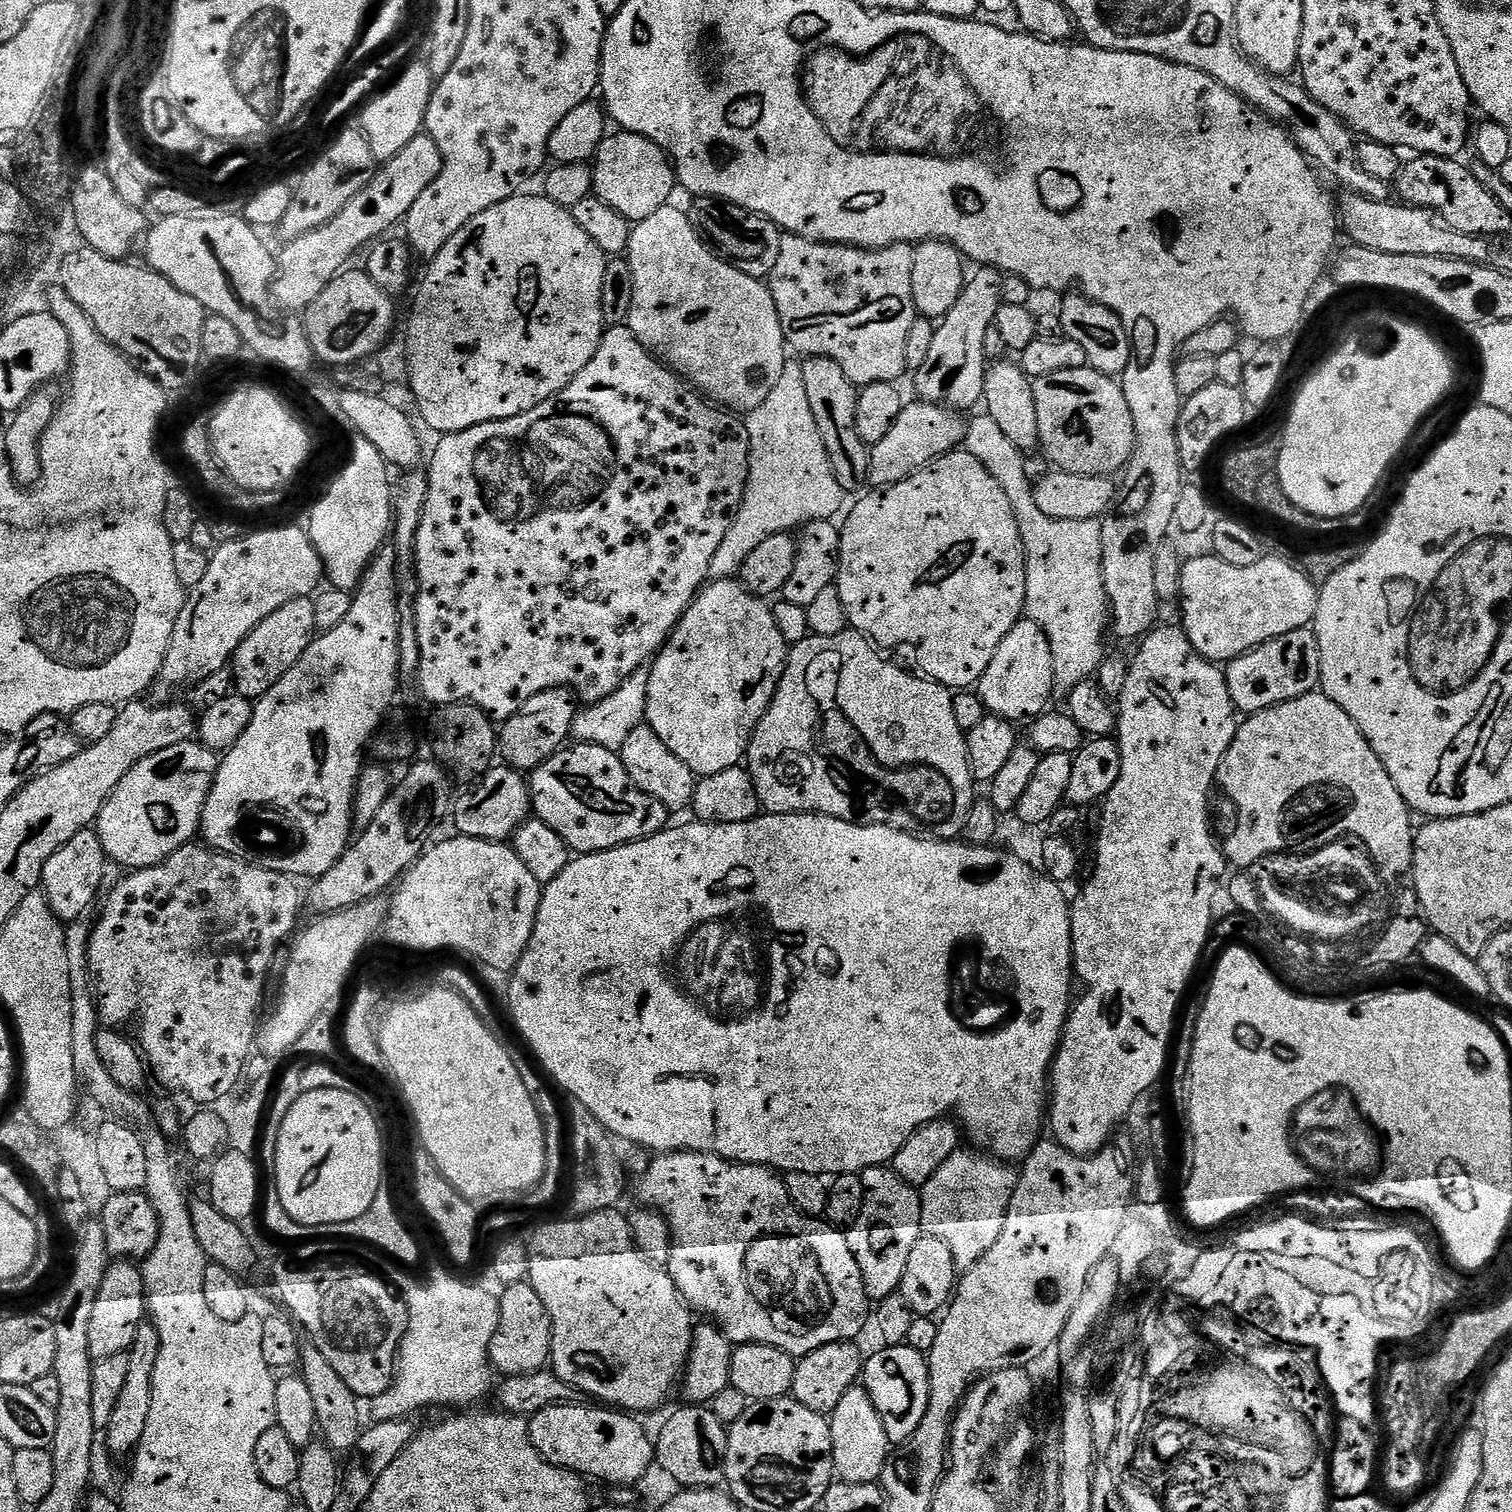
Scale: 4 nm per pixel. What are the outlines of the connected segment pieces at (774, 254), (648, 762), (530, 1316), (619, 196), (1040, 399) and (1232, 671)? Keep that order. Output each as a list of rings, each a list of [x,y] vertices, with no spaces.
[[[696,198],[691,201],[690,219],[705,241],[721,260],[727,260],[742,274],[763,281],[771,276],[774,262],[778,262],[781,229],[767,220],[745,212],[743,208],[725,206],[711,198]]]
[[[648,723],[630,730],[630,735],[626,742],[622,742],[618,755],[633,784],[650,798],[658,798],[658,802],[662,802],[669,813],[676,814],[683,808],[685,811],[691,805],[698,777],[690,770],[690,766],[686,766],[686,762],[682,762],[682,758],[678,758],[678,754],[671,752],[670,746],[666,746],[666,742],[658,738],[658,734],[654,734]]]
[[[527,1282],[509,1284],[503,1291],[504,1293],[499,1293],[498,1296],[500,1321],[498,1322],[498,1330],[488,1347],[488,1363],[497,1373],[504,1372],[505,1377],[541,1371],[552,1359],[552,1323],[546,1314],[546,1306],[542,1306],[542,1298],[538,1298],[538,1294],[534,1294],[532,1285]]]
[[[619,131],[615,135],[605,135],[591,161],[592,192],[596,199],[616,211],[622,218],[626,218],[629,222],[639,222],[650,218],[650,214],[654,214],[654,210],[665,207],[671,201],[668,199],[671,198],[672,191],[677,191],[678,181],[671,161],[659,147],[649,143],[641,136],[633,135],[632,132]]]
[[[1089,367],[1058,370],[1058,374],[1037,376],[1032,380],[1034,410],[1038,414],[1039,447],[1051,463],[1052,460],[1056,463],[1053,465],[1059,471],[1111,477],[1112,472],[1119,473],[1132,459],[1132,451],[1136,448],[1136,431],[1128,405],[1129,393],[1123,392],[1116,384],[1119,383],[1113,377],[1103,376]]]
[[[1311,627],[1290,630],[1290,634],[1282,634],[1258,646],[1253,652],[1242,654],[1237,660],[1229,660],[1226,664],[1226,675],[1232,705],[1240,714],[1261,712],[1274,707],[1275,704],[1304,696],[1307,692],[1313,691],[1320,682],[1320,647],[1315,631]]]

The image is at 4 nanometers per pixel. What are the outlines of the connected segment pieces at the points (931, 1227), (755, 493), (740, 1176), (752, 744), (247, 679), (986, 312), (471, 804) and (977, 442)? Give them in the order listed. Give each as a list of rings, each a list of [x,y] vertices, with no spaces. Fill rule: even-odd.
[[[964,1151],[951,1155],[920,1190],[921,1233],[946,1242],[960,1272],[974,1267],[997,1242],[1018,1175],[1007,1163],[980,1152]]]
[[[785,363],[782,378],[766,394],[766,402],[747,413],[746,427],[748,482],[730,530],[726,530],[726,538],[718,542],[718,550],[710,558],[708,575],[712,578],[735,577],[751,551],[774,534],[791,533],[812,520],[839,517],[846,499],[844,487],[838,482],[826,454],[822,434],[818,434],[818,422],[814,422],[806,399],[799,363]]]
[[[665,1152],[653,1160],[656,1161],[645,1170],[644,1181],[640,1184],[639,1203],[659,1212],[668,1221],[668,1229],[672,1232],[672,1250],[668,1254],[666,1271],[673,1280],[673,1286],[680,1292],[680,1299],[688,1308],[696,1314],[701,1312],[704,1315],[701,1317],[710,1318],[711,1323],[720,1329],[720,1333],[732,1345],[769,1344],[793,1358],[799,1358],[808,1356],[822,1346],[855,1341],[855,1336],[867,1324],[869,1327],[870,1301],[866,1294],[862,1270],[858,1270],[858,1262],[854,1262],[854,1254],[850,1254],[847,1235],[823,1219],[805,1216],[797,1210],[788,1197],[783,1179],[773,1169],[763,1168],[760,1164],[736,1164],[733,1160],[723,1160],[705,1152]]]
[[[849,630],[842,634],[834,634],[833,636],[813,636],[808,635],[802,642],[791,645],[788,654],[788,665],[784,667],[784,673],[780,679],[780,685],[776,687],[774,698],[770,702],[770,706],[766,710],[766,714],[758,722],[758,726],[754,730],[752,740],[748,743],[748,755],[746,757],[746,767],[752,781],[756,787],[756,793],[760,799],[761,809],[765,813],[774,816],[789,816],[795,812],[815,812],[818,816],[833,816],[842,822],[850,822],[851,824],[881,824],[887,828],[893,828],[899,832],[911,832],[919,834],[925,838],[935,838],[937,840],[955,840],[961,835],[963,828],[966,826],[966,820],[969,809],[974,803],[974,796],[972,796],[972,787],[974,781],[972,779],[972,767],[968,761],[968,737],[965,732],[958,726],[958,722],[954,719],[954,706],[952,705],[953,693],[945,688],[943,684],[939,684],[937,680],[930,680],[923,675],[915,674],[911,676],[908,672],[903,672],[896,664],[891,664],[888,660],[883,660],[881,653],[877,651],[871,640],[867,636],[855,630]]]
[[[303,596],[294,598],[286,602],[286,606],[278,606],[270,618],[262,618],[250,634],[246,634],[244,641],[238,646],[238,650],[232,656],[230,661],[230,673],[236,679],[235,691],[239,695],[249,698],[259,698],[302,658],[305,650],[312,645],[318,629],[315,624],[315,602],[312,596]]]
[[[987,266],[981,267],[976,277],[964,285],[958,302],[935,325],[934,342],[930,342],[930,351],[926,362],[915,369],[916,392],[925,404],[937,404],[961,414],[967,408],[978,405],[984,398],[984,373],[986,371],[985,345],[986,330],[994,325],[997,312],[1002,305],[1000,295],[1004,292],[1005,273]]]
[[[493,766],[473,783],[460,797],[455,797],[451,809],[451,819],[456,819],[455,831],[461,836],[494,840],[497,842],[511,841],[512,836],[529,819],[532,812],[532,793],[525,773],[518,772],[507,766]]]
[[[987,414],[969,419],[964,433],[963,447],[975,460],[995,478],[998,486],[1006,490],[1006,498],[1010,498],[1010,506],[1016,511],[1016,521],[1020,537],[1024,543],[1024,561],[1026,562],[1026,602],[1024,610],[1027,619],[1032,620],[1046,634],[1050,642],[1050,650],[1054,658],[1054,678],[1056,679],[1055,695],[1067,697],[1083,680],[1095,677],[1106,657],[1104,650],[1104,632],[1110,628],[1110,609],[1108,595],[1102,578],[1102,523],[1094,520],[1059,520],[1049,518],[1038,510],[1038,502],[1034,502],[1034,484],[1028,475],[1026,456],[1016,448],[1006,434],[1002,434],[998,422]]]

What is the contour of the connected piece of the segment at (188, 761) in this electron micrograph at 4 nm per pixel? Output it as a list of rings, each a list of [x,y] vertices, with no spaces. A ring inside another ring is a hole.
[[[196,738],[142,758],[114,786],[94,825],[109,861],[113,865],[122,864],[126,870],[149,868],[164,863],[184,844],[193,843],[220,761],[213,749]]]

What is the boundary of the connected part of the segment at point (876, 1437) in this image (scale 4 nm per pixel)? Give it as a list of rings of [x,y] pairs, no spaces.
[[[857,1386],[848,1391],[830,1414],[832,1425],[832,1466],[835,1475],[846,1484],[875,1484],[890,1455],[890,1441],[870,1402],[868,1392]]]

